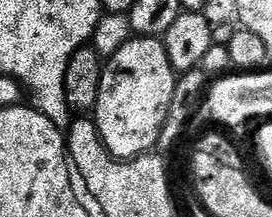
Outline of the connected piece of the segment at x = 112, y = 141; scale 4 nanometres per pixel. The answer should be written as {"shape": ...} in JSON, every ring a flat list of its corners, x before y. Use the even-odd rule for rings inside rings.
{"shape":[[132,37,105,60,100,97,96,99,92,118,98,126,98,138,114,158,137,159,157,148,168,105,172,105,175,82,176,72,162,39]]}

